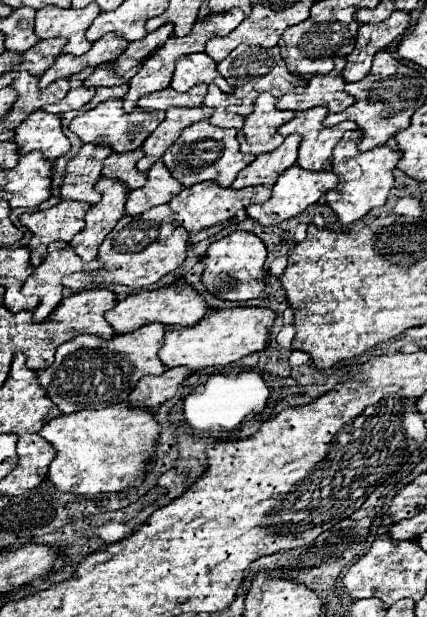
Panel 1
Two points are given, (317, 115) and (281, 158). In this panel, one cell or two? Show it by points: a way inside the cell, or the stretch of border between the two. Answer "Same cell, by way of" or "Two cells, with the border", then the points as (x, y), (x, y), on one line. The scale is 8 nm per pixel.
Two cells, with the border (284, 137), (293, 134), (300, 134), (302, 136), (302, 142), (299, 146), (298, 158), (296, 163)

